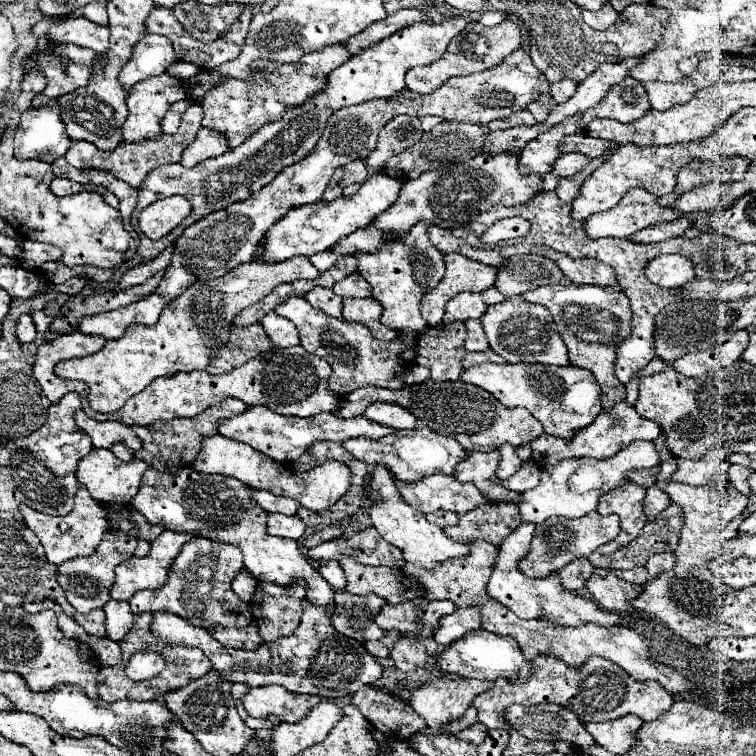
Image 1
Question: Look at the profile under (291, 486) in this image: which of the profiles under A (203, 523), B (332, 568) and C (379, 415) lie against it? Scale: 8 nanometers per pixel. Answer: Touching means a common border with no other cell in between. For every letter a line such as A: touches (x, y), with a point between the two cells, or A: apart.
A: touches (222, 475)
B: apart
C: apart

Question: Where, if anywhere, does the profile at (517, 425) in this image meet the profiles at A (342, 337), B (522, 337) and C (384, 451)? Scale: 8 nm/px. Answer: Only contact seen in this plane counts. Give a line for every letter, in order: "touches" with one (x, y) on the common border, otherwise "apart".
A: touches (373, 386)
B: apart
C: touches (445, 435)

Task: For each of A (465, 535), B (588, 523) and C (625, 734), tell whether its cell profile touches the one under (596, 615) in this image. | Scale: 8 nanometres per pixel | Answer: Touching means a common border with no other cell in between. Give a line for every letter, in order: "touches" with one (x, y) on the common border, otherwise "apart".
A: touches (509, 534)
B: touches (524, 556)
C: apart

